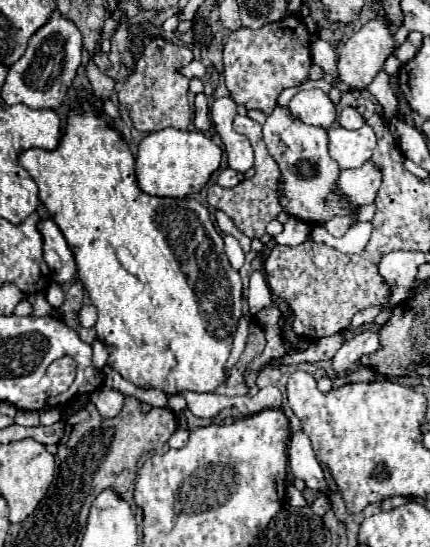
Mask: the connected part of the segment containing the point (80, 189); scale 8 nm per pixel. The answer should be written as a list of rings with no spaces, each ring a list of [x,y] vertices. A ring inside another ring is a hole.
[[[83,100],[77,108],[71,108],[67,114],[67,126],[65,126],[65,134],[59,140],[59,146],[55,150],[43,150],[43,148],[29,148],[23,150],[17,156],[19,166],[23,166],[31,178],[35,180],[35,184],[39,186],[39,200],[41,204],[47,208],[47,212],[51,214],[51,218],[55,220],[55,224],[59,226],[59,230],[63,232],[75,262],[77,262],[77,278],[83,282],[85,290],[89,292],[91,304],[95,304],[97,308],[97,336],[99,340],[103,340],[103,344],[109,348],[109,360],[107,364],[117,370],[125,380],[133,382],[139,388],[159,388],[165,394],[173,396],[181,390],[193,390],[193,392],[213,392],[217,386],[225,384],[225,372],[223,372],[223,364],[227,362],[231,348],[233,348],[233,336],[241,318],[241,306],[243,306],[243,298],[241,298],[241,276],[237,270],[231,268],[225,250],[223,250],[223,238],[217,232],[217,228],[213,226],[209,212],[203,204],[199,204],[195,198],[159,198],[159,196],[149,196],[145,194],[135,180],[135,158],[129,150],[129,144],[123,140],[123,136],[119,134],[117,128],[109,126],[107,120],[103,120],[101,112],[95,110],[95,106],[87,100]]]

